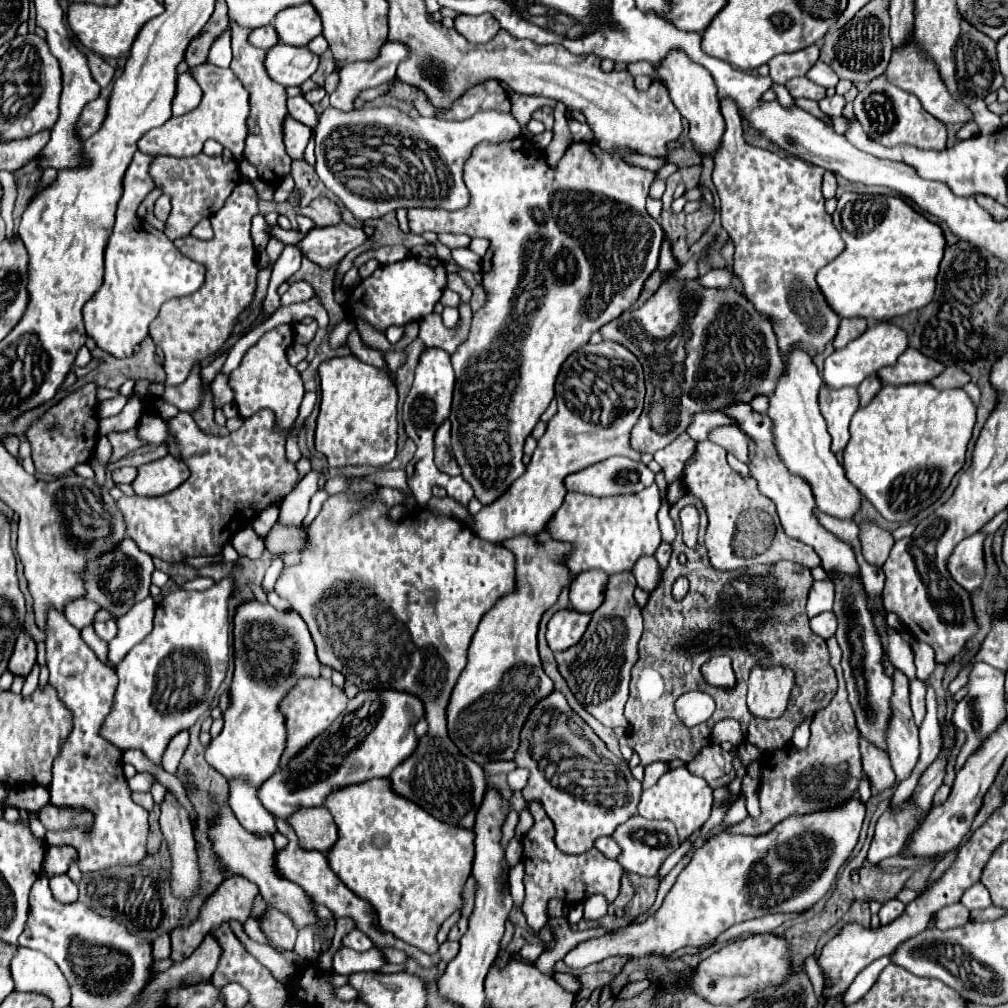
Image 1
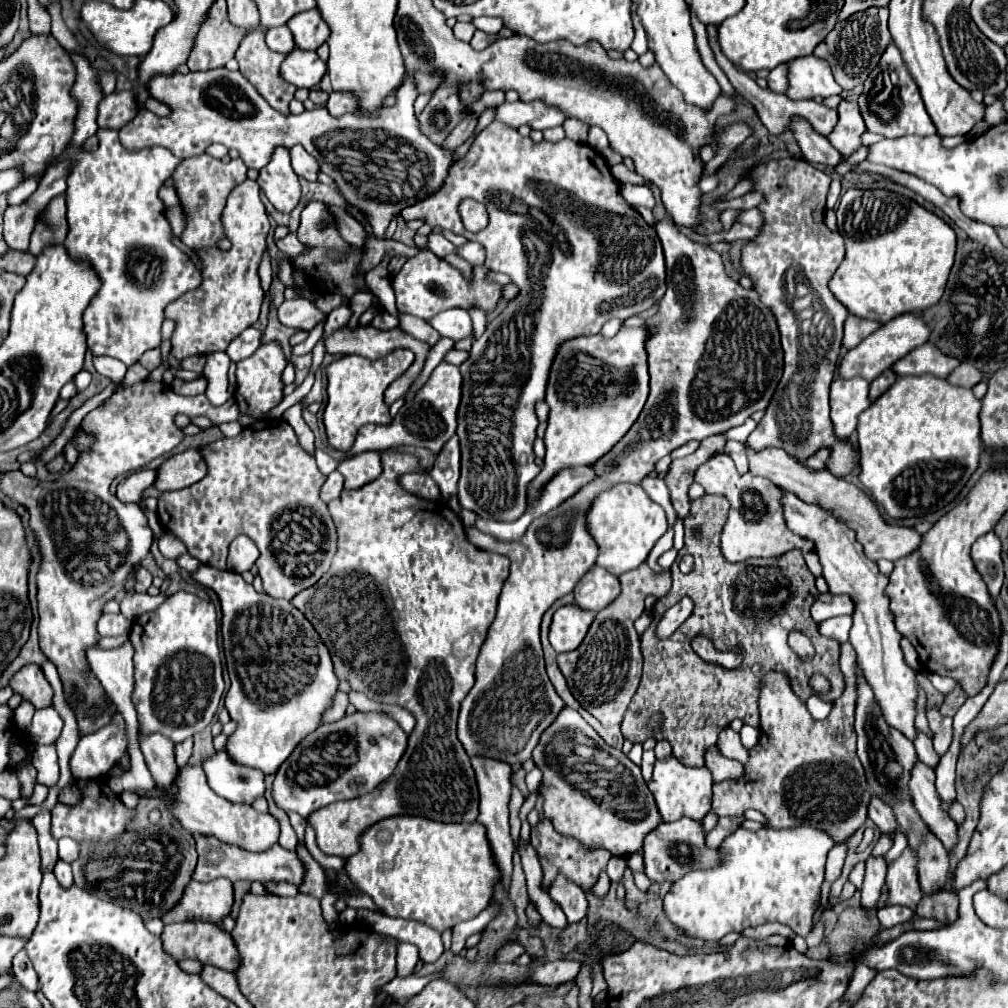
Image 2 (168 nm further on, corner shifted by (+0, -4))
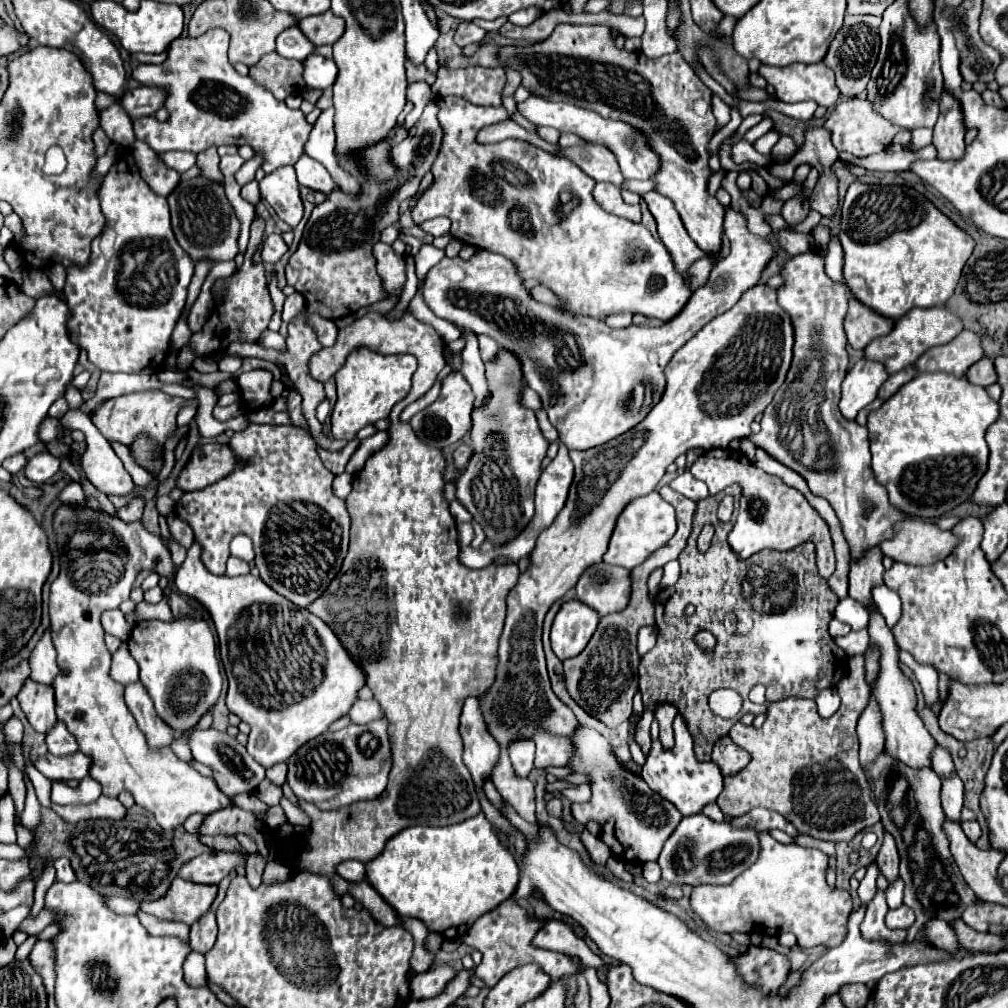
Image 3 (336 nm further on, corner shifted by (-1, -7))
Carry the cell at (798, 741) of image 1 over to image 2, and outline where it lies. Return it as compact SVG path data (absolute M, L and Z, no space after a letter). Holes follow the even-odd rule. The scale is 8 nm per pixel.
M811 696L811 698L807 700L807 710L809 710L809 714L813 716L813 720L823 720L823 718L829 714L831 704L829 704L829 702L823 702L819 696Z

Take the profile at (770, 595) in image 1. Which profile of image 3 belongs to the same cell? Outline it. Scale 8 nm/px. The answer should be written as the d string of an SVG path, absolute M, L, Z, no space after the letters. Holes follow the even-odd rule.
M730 485L718 495L708 495L698 501L692 535L678 557L682 567L680 579L676 585L662 589L654 599L658 643L642 657L638 667L644 705L676 705L688 723L694 737L694 751L700 761L710 761L716 739L726 735L734 725L734 719L718 719L710 711L708 695L714 689L728 687L738 691L744 699L740 713L758 715L766 711L766 705L754 705L748 699L748 691L756 683L768 687L766 701L780 701L786 697L816 699L824 687L838 683L842 673L840 667L844 667L846 659L842 651L836 651L836 645L828 633L828 623L838 597L828 587L826 579L820 579L818 575L814 543L808 541L790 551L766 549L752 555L750 561L738 559L738 555L730 549L726 535L732 523L722 523L716 517L716 509L724 495L740 497L740 489L740 485ZM706 523L710 523L716 533L710 549L700 553L696 539ZM686 605L694 605L696 613L688 617L684 613ZM726 613L730 617L728 627ZM698 631L714 633L714 649L702 649L696 645L694 635ZM736 671L740 671L740 675L736 675Z

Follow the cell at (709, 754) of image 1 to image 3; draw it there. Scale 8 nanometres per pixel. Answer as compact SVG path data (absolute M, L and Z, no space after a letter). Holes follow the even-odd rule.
M724 735L716 741L712 749L712 761L720 767L722 775L726 777L738 773L750 761L750 753L740 749L728 735Z

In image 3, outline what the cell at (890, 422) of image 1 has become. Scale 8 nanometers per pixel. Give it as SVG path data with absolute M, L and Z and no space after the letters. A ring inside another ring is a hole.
M920 373L908 385L900 387L896 395L868 415L872 469L878 483L888 487L892 505L904 509L912 517L934 519L964 503L988 467L988 445L984 433L998 417L1000 405L984 387L970 383L966 377L950 373Z

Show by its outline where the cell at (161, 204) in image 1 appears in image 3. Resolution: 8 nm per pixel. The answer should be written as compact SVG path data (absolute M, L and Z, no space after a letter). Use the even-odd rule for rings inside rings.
M134 141L134 145L130 147L130 153L136 159L136 165L142 171L142 177L146 179L146 183L152 187L154 193L166 197L176 189L180 175L174 169L168 169L144 141Z

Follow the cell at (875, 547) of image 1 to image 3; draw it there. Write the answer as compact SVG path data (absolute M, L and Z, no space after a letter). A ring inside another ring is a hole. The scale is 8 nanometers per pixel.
M912 519L898 523L896 537L884 541L880 549L894 561L910 565L932 565L940 559L946 559L958 541L960 539L952 531L942 531L934 523Z

